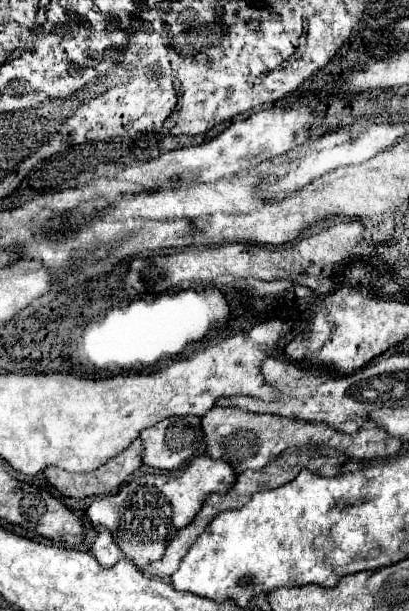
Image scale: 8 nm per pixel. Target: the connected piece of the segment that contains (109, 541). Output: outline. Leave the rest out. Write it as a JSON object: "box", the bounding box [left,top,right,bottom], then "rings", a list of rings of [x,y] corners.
{"box":[91,529,123,567],"rings":[[[101,529],[91,545],[91,555],[103,565],[103,567],[109,567],[109,565],[115,565],[123,553],[121,549],[117,549],[117,543],[113,541],[111,533],[107,529]]]}

